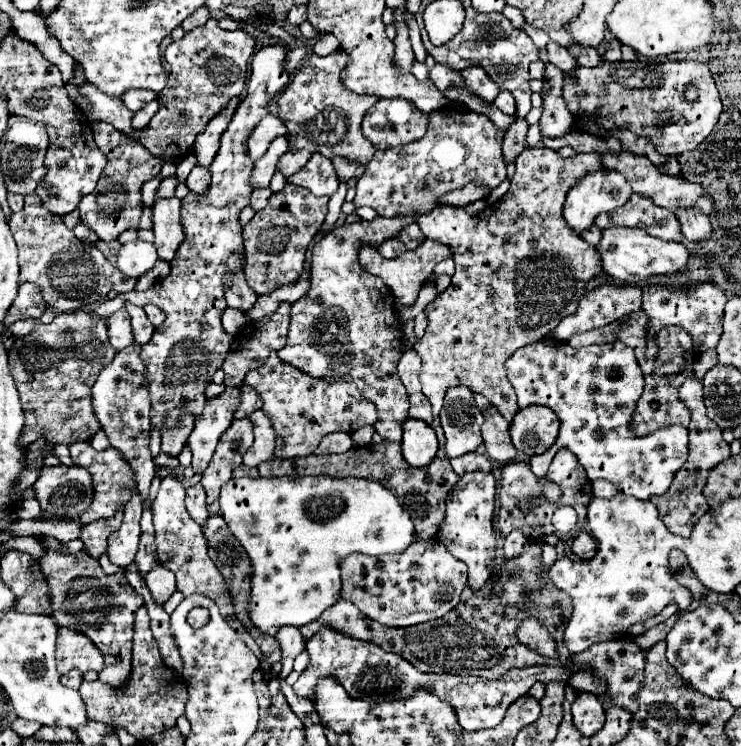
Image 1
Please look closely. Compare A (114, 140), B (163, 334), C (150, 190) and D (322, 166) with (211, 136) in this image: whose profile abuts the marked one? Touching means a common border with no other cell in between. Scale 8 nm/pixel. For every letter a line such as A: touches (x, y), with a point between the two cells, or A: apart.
A: apart
B: touches (223, 132)
C: apart
D: apart

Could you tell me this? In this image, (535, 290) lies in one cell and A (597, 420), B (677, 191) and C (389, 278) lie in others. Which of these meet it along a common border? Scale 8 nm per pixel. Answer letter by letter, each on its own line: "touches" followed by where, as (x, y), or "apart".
A: touches (506, 372)
B: touches (600, 160)
C: touches (442, 242)

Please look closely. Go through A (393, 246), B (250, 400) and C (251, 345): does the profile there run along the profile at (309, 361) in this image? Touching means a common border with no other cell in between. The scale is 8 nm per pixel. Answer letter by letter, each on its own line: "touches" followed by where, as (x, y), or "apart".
A: touches (386, 240)
B: apart
C: touches (287, 329)

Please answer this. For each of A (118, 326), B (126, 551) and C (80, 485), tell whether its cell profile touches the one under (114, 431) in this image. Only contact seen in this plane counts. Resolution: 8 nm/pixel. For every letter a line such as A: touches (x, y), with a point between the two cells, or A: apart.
A: touches (125, 347)
B: touches (140, 498)
C: apart

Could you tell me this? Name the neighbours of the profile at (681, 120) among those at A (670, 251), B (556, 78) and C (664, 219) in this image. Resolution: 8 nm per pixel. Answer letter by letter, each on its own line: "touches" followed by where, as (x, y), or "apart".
A: apart
B: touches (564, 98)
C: apart

